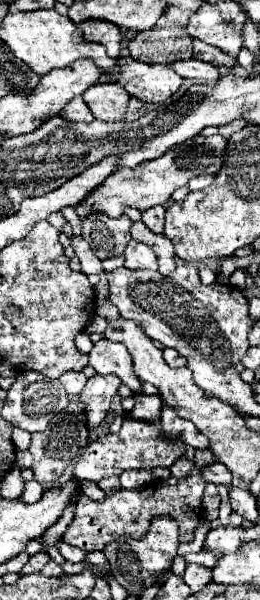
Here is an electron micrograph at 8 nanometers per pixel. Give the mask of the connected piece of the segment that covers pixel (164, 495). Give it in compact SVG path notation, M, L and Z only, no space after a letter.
M204 449L196 451L194 455L196 467L188 479L174 479L170 477L168 481L154 481L152 487L140 489L140 491L126 491L120 489L116 495L106 497L102 503L92 501L90 497L82 495L76 503L76 515L72 523L66 527L64 533L64 543L74 545L82 551L102 551L106 543L118 539L120 535L132 535L132 537L142 537L148 529L148 521L154 515L170 515L178 521L180 527L180 541L192 541L192 533L198 527L200 519L200 501L202 501L202 491L206 487L206 481L200 477L198 469L208 465L210 461L216 461L216 457Z

